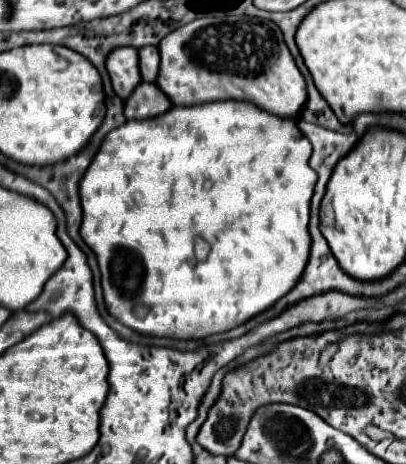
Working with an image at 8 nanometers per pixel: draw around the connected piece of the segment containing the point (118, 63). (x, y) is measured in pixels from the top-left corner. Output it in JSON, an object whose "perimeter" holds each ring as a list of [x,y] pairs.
{"perimeter":[[[118,47],[108,55],[108,75],[112,79],[112,87],[120,99],[128,99],[132,87],[140,83],[138,69],[138,51],[134,47]]]}

